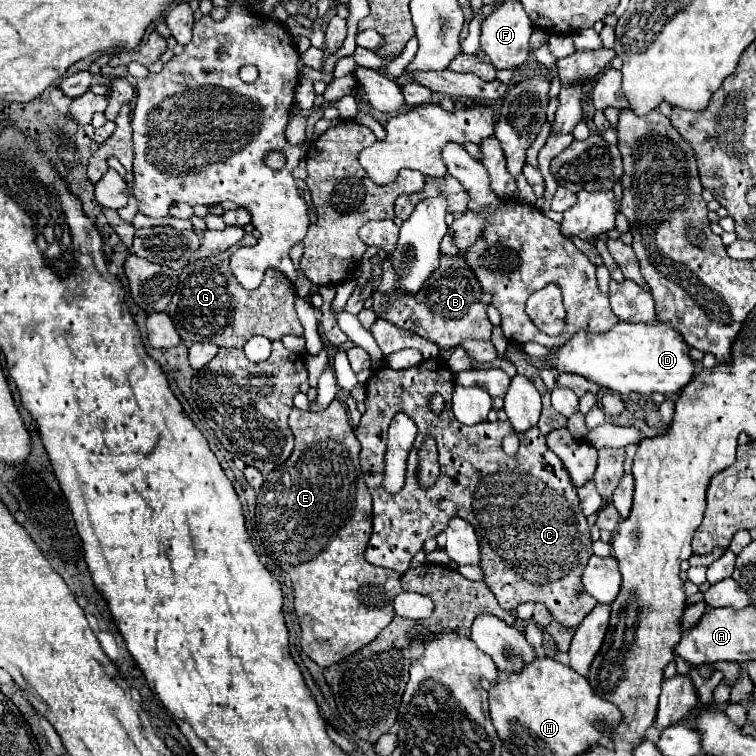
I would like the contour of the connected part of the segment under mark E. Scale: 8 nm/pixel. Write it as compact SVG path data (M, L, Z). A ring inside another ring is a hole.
M333 399L333 403L321 411L321 413L307 413L307 411L299 411L299 409L293 409L291 415L289 415L289 427L295 435L295 449L291 453L291 457L279 465L279 469L273 469L271 473L265 475L265 483L261 487L261 491L257 493L257 503L255 503L255 511L249 511L247 513L247 531L253 539L253 547L261 559L261 563L267 565L267 569L273 573L273 565L277 565L281 571L285 571L289 577L291 577L291 583L293 583L293 597L295 597L295 615L299 619L299 625L301 625L301 649L319 665L319 667L329 667L337 661L341 661L343 657L359 651L361 647L369 645L381 629L385 629L391 619L395 617L395 611L393 611L393 599L395 595L399 595L403 589L401 589L401 575L391 571L391 569L385 569L385 567L375 567L371 563L365 561L363 553L365 553L365 547L369 543L369 535L371 535L371 517L373 517L373 503L371 503L371 495L365 487L365 481L363 481L363 473L361 473L361 467L359 467L359 441L357 437L353 435L351 431L351 423L349 423L349 415L347 415L347 409L341 405L339 399Z

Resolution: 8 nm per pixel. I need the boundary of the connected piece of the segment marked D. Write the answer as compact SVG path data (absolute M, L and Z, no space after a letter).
M619 321L603 335L581 331L559 347L557 353L551 353L549 361L559 369L559 373L577 373L619 395L637 391L643 397L653 393L663 393L667 397L679 395L683 387L691 383L695 371L689 345L683 343L683 337L679 337L671 325L661 321L653 321L651 325Z

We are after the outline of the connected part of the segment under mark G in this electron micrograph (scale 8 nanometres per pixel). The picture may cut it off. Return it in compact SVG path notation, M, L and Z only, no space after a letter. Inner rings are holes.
M227 249L223 253L217 253L215 257L205 257L199 261L191 261L187 263L181 273L179 273L179 285L175 291L175 297L171 299L167 313L173 319L181 339L185 345L193 345L195 341L199 343L213 343L217 347L237 347L243 349L243 345L253 337L253 335L263 335L269 337L271 341L281 339L285 335L303 335L303 327L297 319L295 313L295 285L283 275L279 270L269 269L264 275L264 279L255 289L243 289L241 285L237 285L233 273L229 271L229 257L233 255L233 249Z

